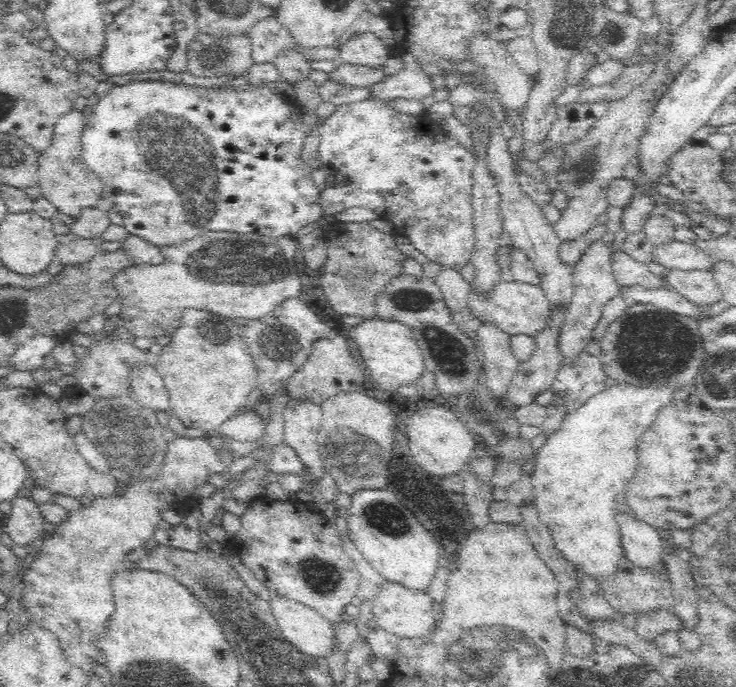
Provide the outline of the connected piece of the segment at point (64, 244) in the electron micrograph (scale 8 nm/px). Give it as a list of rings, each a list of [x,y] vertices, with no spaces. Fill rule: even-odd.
[[[72,232],[55,234],[55,256],[62,264],[78,264],[86,262],[96,254],[100,248],[94,244],[92,238],[78,236]]]

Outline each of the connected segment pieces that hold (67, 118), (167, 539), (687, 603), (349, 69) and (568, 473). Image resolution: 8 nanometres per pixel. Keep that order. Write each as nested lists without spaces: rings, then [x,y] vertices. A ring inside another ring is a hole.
[[[72,109],[60,114],[56,119],[50,146],[38,158],[39,186],[42,196],[46,197],[57,210],[76,217],[82,208],[96,207],[104,196],[103,182],[88,168],[82,158],[81,135],[87,117],[82,111]]]
[[[195,508],[184,516],[181,523],[172,526],[163,525],[155,532],[154,542],[196,552],[202,548],[198,529],[200,515],[201,511]]]
[[[674,544],[672,546],[676,548],[676,553],[674,556],[667,558],[667,569],[669,570],[672,592],[676,600],[673,612],[680,619],[680,628],[695,632],[699,623],[699,594],[687,566],[687,561],[690,559],[689,556],[692,552],[687,549],[680,550]]]
[[[342,63],[337,69],[330,72],[330,77],[341,80],[352,86],[362,86],[369,88],[372,84],[380,83],[386,77],[388,71],[385,65],[368,66],[366,64]]]
[[[618,381],[614,386],[606,388],[592,397],[588,398],[582,406],[576,408],[576,410],[568,411],[560,426],[552,432],[552,434],[547,435],[545,442],[540,445],[540,448],[536,450],[536,456],[534,456],[534,469],[530,470],[531,483],[533,488],[533,498],[535,507],[539,510],[539,517],[544,523],[548,525],[548,528],[552,532],[553,539],[555,540],[556,546],[564,553],[564,556],[570,559],[575,566],[581,566],[590,576],[610,576],[620,560],[620,556],[623,556],[622,545],[620,545],[620,529],[618,528],[618,523],[614,518],[614,512],[618,509],[618,505],[614,504],[616,496],[620,492],[626,490],[626,482],[634,476],[634,470],[638,466],[638,440],[640,436],[653,426],[657,414],[660,409],[670,405],[670,402],[674,402],[674,394],[676,390],[672,386],[660,386],[660,384],[648,384],[648,386],[634,384],[628,384],[628,382]]]

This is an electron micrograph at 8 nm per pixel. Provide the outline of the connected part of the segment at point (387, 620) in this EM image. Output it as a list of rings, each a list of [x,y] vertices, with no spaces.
[[[386,581],[371,601],[372,617],[377,622],[377,626],[397,635],[399,638],[414,638],[425,635],[435,626],[434,624],[434,598],[426,590],[418,590],[404,586],[399,582]]]

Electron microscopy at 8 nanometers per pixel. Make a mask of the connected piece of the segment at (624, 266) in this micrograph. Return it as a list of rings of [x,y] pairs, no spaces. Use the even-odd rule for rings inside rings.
[[[622,249],[610,252],[612,274],[618,284],[641,284],[648,288],[663,286],[663,276],[653,274],[648,269],[648,261],[632,258]]]

